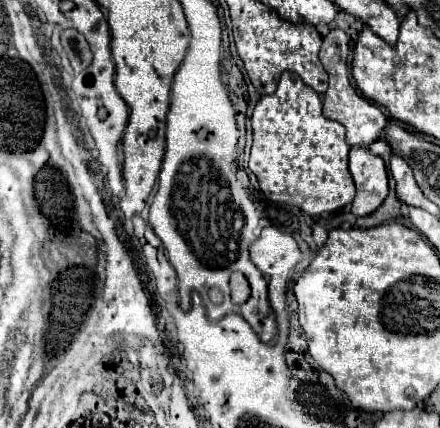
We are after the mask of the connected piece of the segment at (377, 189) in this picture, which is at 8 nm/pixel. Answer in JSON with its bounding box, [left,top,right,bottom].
[349,147,387,215]

